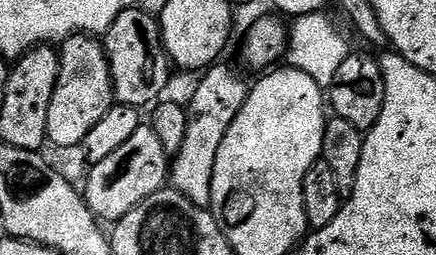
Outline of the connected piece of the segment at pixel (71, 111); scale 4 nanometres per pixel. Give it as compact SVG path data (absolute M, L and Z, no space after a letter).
M70 34L59 46L59 76L55 80L55 92L51 96L51 108L47 112L48 141L57 146L80 147L83 136L95 128L95 123L115 104L113 77L105 47L96 37L88 34Z

